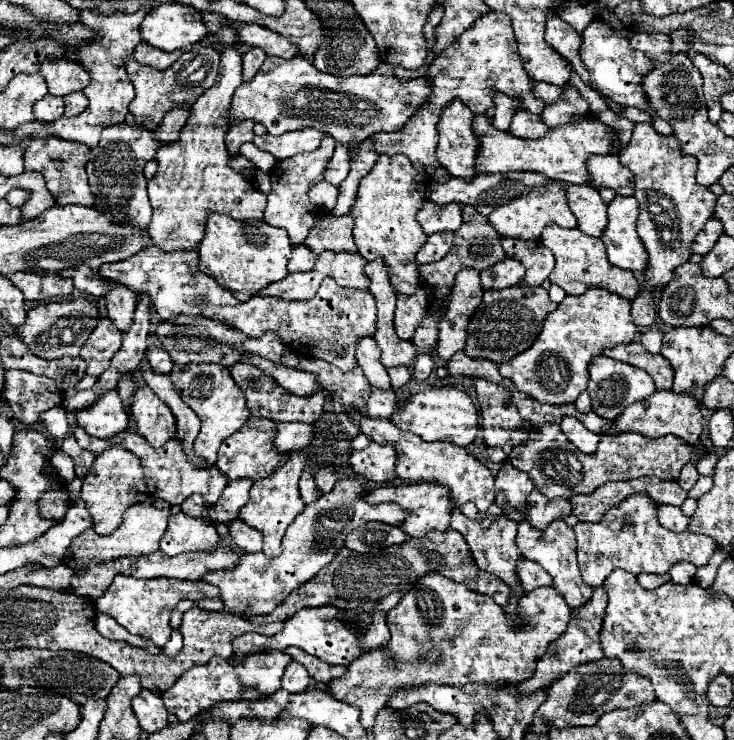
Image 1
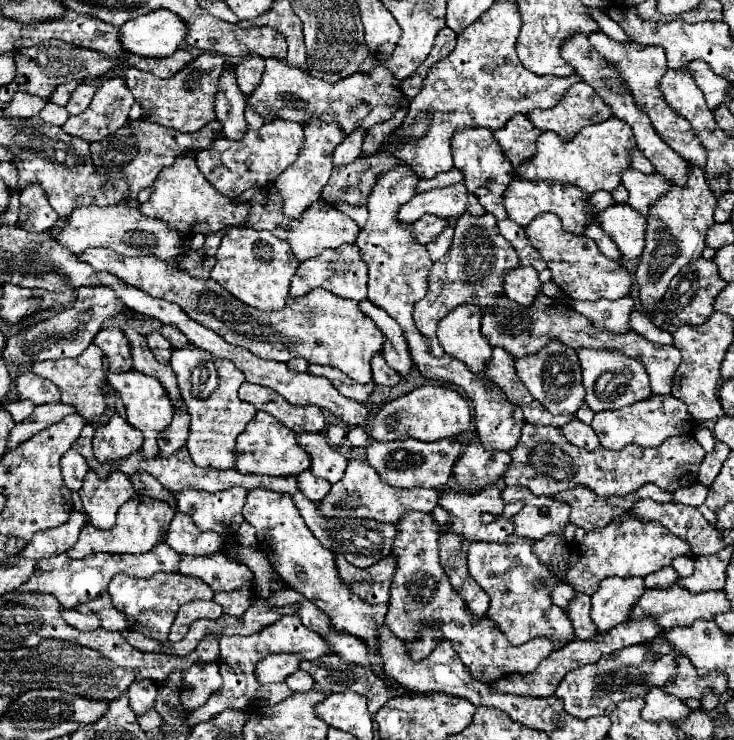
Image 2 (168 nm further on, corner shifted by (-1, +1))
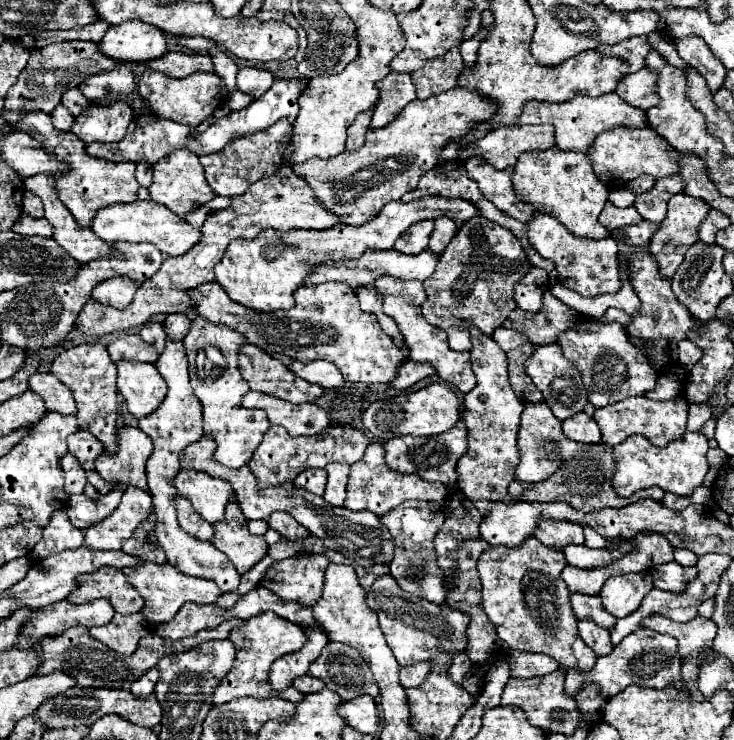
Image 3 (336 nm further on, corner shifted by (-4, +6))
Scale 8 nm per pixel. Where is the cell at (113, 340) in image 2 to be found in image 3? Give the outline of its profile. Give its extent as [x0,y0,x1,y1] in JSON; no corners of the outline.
[108,334,158,364]

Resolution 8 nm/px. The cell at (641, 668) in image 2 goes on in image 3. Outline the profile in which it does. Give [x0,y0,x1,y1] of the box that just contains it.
[566,628,680,698]

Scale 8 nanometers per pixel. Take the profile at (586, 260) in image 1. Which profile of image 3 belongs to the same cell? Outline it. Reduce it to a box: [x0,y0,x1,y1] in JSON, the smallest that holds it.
[528,214,622,298]

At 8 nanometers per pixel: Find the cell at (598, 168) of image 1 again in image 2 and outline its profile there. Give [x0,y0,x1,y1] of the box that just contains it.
[621,167,669,215]

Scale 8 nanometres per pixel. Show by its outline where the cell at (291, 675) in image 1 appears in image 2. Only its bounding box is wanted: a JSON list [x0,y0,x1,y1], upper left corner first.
[287,669,315,693]

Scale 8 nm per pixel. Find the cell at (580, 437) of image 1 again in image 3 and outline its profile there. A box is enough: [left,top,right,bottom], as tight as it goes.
[562,412,602,444]

